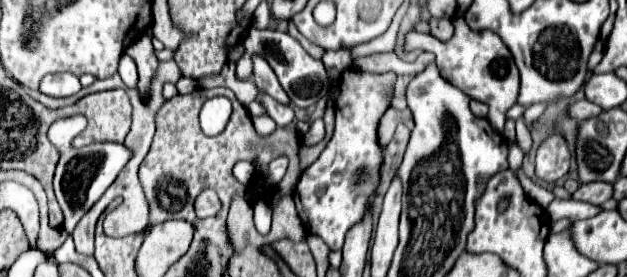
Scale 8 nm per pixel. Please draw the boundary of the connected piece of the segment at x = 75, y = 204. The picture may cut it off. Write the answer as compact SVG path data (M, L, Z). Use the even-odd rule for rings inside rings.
M59 120L51 126L49 130L49 138L51 142L59 148L61 158L57 164L57 172L55 172L55 196L59 200L59 206L63 210L63 228L67 232L73 232L75 226L79 224L79 220L85 216L85 212L101 198L101 194L113 184L113 180L117 178L119 170L127 164L127 160L131 158L131 150L127 150L123 144L113 144L113 142L105 142L105 144L91 144L87 148L73 148L71 140L69 140L69 120Z

